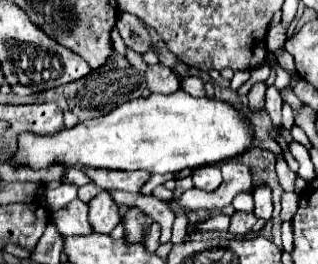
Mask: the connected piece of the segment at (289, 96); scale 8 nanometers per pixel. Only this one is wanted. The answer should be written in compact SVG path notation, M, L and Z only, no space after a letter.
M283 88L279 90L279 93L283 99L283 101L286 101L293 109L294 116L296 116L302 107L302 101L296 97L294 92L290 88Z

